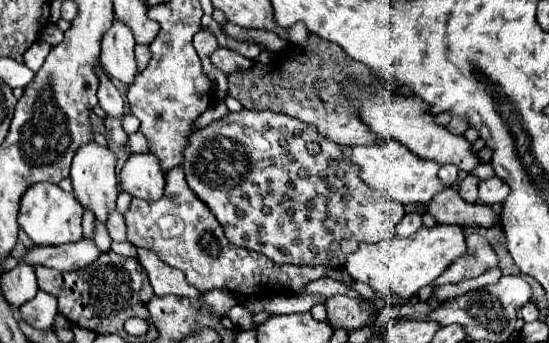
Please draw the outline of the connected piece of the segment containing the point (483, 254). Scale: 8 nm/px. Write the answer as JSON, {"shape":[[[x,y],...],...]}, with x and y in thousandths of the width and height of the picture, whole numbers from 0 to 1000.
{"shape":[[[871,679],[849,685],[849,743],[831,755],[794,819],[791,831],[812,831],[812,825],[834,825],[845,813],[863,813],[900,778],[907,778],[907,749],[896,726],[896,714]]]}

